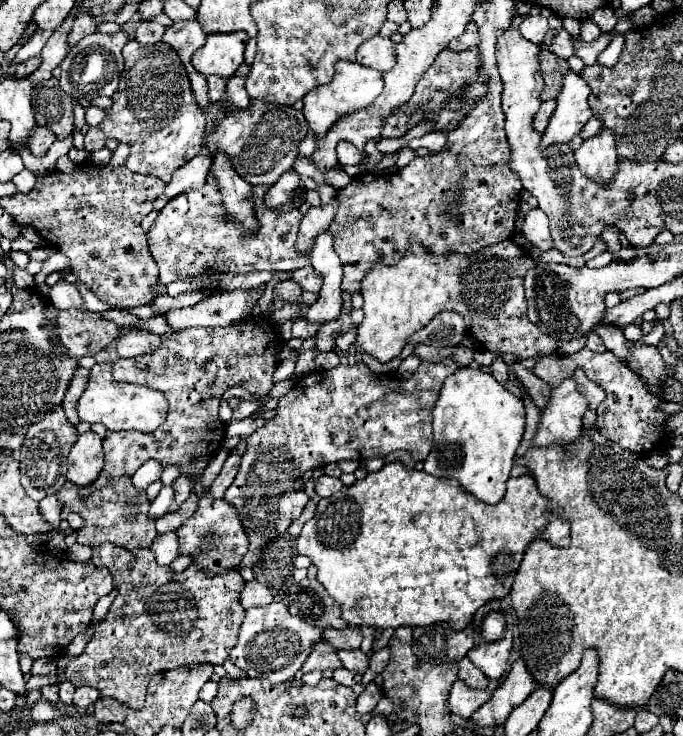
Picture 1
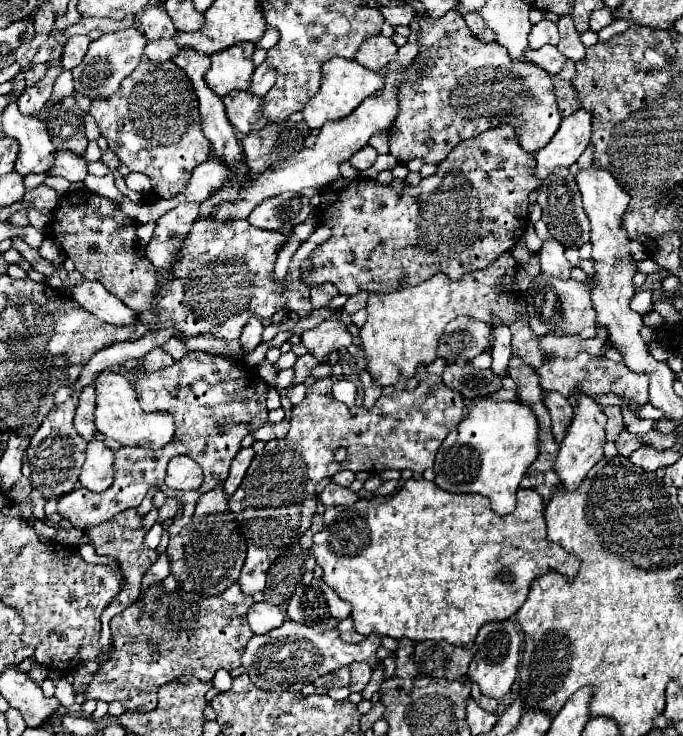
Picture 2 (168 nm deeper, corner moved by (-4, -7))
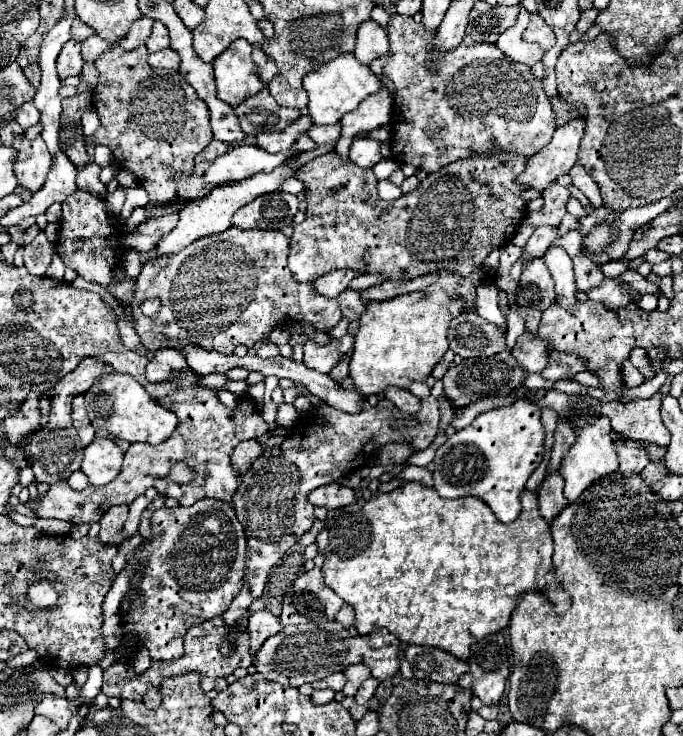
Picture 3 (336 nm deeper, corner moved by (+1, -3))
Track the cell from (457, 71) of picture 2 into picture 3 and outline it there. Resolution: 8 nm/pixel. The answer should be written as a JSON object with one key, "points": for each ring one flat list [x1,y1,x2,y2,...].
{"points":[[398,13,390,15,388,27,388,41,390,41,390,61,384,65,382,73,394,81,394,109,390,127,394,129,394,139,390,141,392,157,396,163,410,163,424,173,436,173,448,163,458,159,468,159,474,153,518,153,530,157,538,153,544,145,550,143,556,123,554,113,550,107,550,99,542,91,542,81,536,79,528,65,520,65,500,53,498,47,492,43,476,43,472,37,464,37,464,41,450,53,438,55,442,57,440,73,430,73,424,67,424,61,434,57,432,53,432,39,434,33,426,31,422,23,416,23,412,17,404,17]]}

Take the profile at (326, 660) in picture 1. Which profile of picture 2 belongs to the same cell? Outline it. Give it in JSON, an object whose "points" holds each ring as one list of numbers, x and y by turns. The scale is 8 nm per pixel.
{"points":[[341,667,339,671,331,671,329,675,321,675,319,679,313,681,315,687,343,687,349,685,351,675,349,675,349,667]]}

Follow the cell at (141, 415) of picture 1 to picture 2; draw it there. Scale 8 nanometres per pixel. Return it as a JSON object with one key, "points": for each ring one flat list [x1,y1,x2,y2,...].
{"points":[[103,371,95,379,95,389,97,389,95,427,105,437,111,437,119,441,121,445,133,445,133,447,143,447,143,449,159,449,173,439,175,435,173,415,169,415,167,411,145,413,139,407,133,385,129,383,125,375,115,373,115,371]]}

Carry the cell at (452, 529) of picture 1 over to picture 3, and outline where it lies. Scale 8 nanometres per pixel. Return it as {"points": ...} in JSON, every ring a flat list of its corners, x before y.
{"points":[[406,483,402,485,400,489,396,491,390,491,390,493,382,493,382,491,376,491,372,493,370,501,366,505,350,505,350,507,342,507,342,509,334,509,334,511,328,511,328,519,326,519,326,527,324,531,320,531,316,543,318,543,318,551,326,557,324,565,322,565,322,571,324,571,324,579,326,579,326,585,332,587,348,605,354,607,356,611,356,631,360,635,368,635,376,629,382,629,386,627,390,633,394,633,402,643,410,643,410,645,428,645,428,647,438,647,438,649,444,649,446,653,452,653,454,657,466,661,468,659,468,647,492,633,498,633,502,629,508,627,508,621,510,621,510,613,514,611,514,607,518,605,518,597,540,589,544,591,544,595,548,597,548,601,554,605,556,613,562,615,568,611,570,607,570,595,564,593,556,581,548,581,546,583,546,577,542,575,542,571,550,565,552,569,552,563,550,561,544,561,540,557,540,551,536,553,534,557,534,529,548,529,550,525,546,523,546,519,540,515,538,511,538,495,534,491,524,491,522,493,522,513,518,515,516,521,512,521,510,525,506,523,500,523,496,521,492,509,482,503,482,499,476,499,476,497,464,497,464,499,442,499,432,487,426,487,422,483]]}

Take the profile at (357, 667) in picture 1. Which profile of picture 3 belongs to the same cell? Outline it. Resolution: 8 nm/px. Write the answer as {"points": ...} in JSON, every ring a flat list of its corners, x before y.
{"points":[[354,665,354,667,346,669,344,675,346,675,348,681,346,681,342,693,344,693,346,697,354,697,356,691,358,691,358,687,362,685,362,681,366,681,366,679,370,677,370,671,368,671,368,667,364,667,364,665]]}

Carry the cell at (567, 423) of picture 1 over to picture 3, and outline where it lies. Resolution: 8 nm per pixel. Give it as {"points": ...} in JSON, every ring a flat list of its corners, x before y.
{"points":[[598,417,598,421,594,425,588,425,588,427,580,429,580,435,576,437,576,443,572,445,572,449,568,451,568,455,562,461,560,475,566,481,564,497,568,501,576,501,590,485,594,485,602,477,608,477,608,475,616,473,618,471,618,465,620,463,618,463,616,445,614,445,614,439,612,439,610,419,608,417]]}

